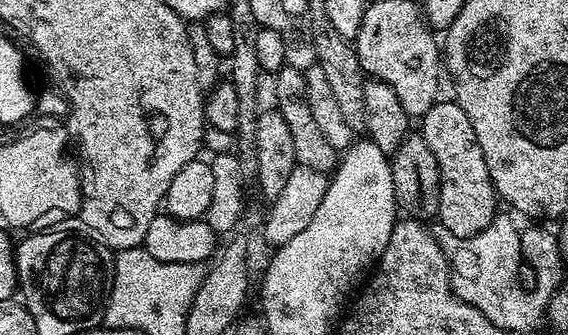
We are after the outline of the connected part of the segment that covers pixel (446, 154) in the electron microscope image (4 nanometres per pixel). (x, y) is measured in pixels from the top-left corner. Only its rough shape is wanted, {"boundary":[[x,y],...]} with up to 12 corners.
{"boundary":[[440,98],[421,134],[441,170],[438,223],[458,236],[497,218],[469,114]]}

